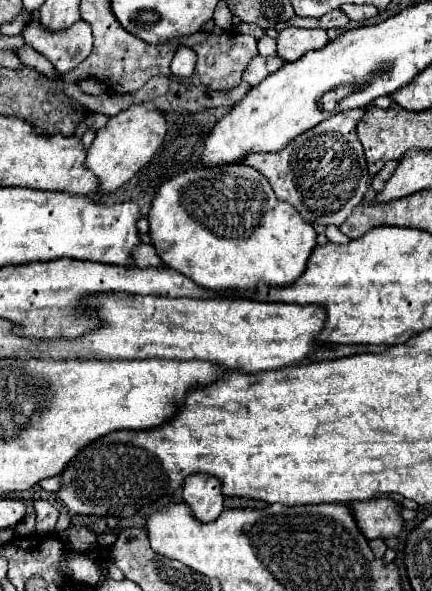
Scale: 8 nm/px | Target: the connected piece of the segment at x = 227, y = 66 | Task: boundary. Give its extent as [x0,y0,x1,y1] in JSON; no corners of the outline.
[182,32,258,90]

